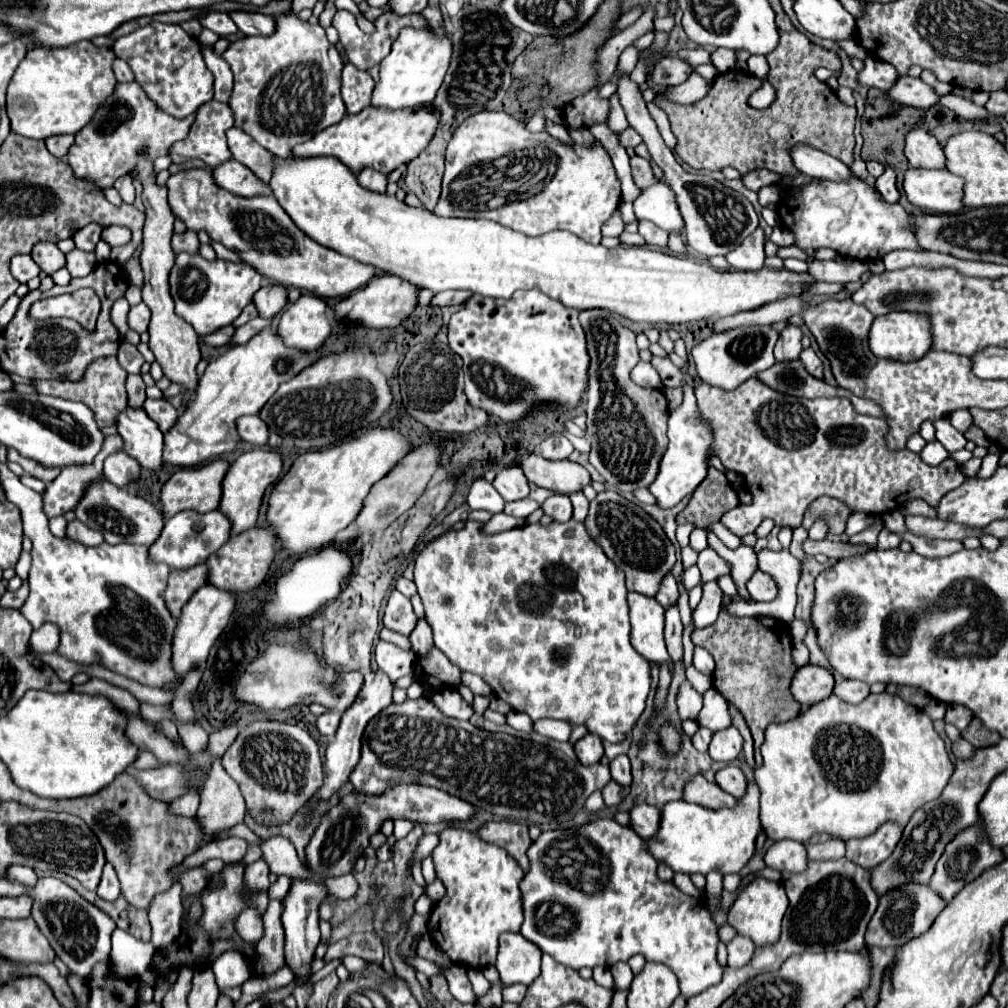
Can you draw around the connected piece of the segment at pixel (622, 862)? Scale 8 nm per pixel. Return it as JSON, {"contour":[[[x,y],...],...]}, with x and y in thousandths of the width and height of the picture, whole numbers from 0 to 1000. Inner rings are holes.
{"contour":[[[596,812],[596,813],[588,813],[576,821],[564,821],[564,823],[549,823],[549,825],[539,825],[535,829],[533,835],[527,837],[525,841],[525,853],[527,853],[527,863],[521,867],[519,875],[517,875],[517,887],[519,887],[519,901],[521,901],[521,915],[517,919],[517,927],[527,933],[529,937],[533,937],[541,946],[549,948],[553,954],[564,958],[564,960],[590,960],[590,958],[608,958],[612,954],[622,954],[626,948],[636,946],[640,948],[642,954],[654,954],[660,956],[662,960],[668,962],[668,966],[674,972],[674,982],[678,990],[686,990],[693,984],[697,984],[699,980],[711,976],[711,972],[715,972],[719,959],[713,958],[710,950],[711,938],[713,935],[711,917],[707,915],[701,899],[688,891],[682,889],[680,885],[676,885],[668,875],[658,875],[652,869],[652,855],[648,853],[648,849],[644,849],[644,845],[640,845],[640,831],[634,831],[632,825],[628,825],[628,821],[620,821],[616,817],[612,817],[606,812]],[[588,859],[588,875],[580,875],[578,871],[578,863]]]}

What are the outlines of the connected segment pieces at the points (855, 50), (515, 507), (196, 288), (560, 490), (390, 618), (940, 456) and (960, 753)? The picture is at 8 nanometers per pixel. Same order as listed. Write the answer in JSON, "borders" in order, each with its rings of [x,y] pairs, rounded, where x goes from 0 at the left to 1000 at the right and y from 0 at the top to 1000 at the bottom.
{"borders":[[[[848,39],[835,40],[830,42],[832,46],[840,53],[842,57],[857,60],[864,56]]],[[[521,494],[521,496],[513,496],[513,498],[503,498],[501,500],[501,510],[507,510],[511,514],[523,514],[533,504],[537,504],[537,502],[531,496]]],[[[186,250],[174,254],[174,262],[168,270],[168,290],[174,300],[174,310],[182,317],[186,317],[197,333],[229,321],[251,298],[251,292],[259,286],[259,282],[261,276],[255,274],[255,270],[245,262],[217,256],[203,258],[197,252]]],[[[525,450],[517,454],[515,460],[525,479],[549,486],[553,490],[564,492],[566,488],[578,486],[586,478],[584,468],[576,460],[566,458],[566,456],[547,458],[547,456],[541,456],[539,452]]],[[[390,585],[386,591],[386,597],[384,597],[384,603],[382,603],[380,617],[386,625],[406,631],[410,627],[410,623],[414,621],[414,611],[410,607],[406,593],[402,593],[398,587]]],[[[922,438],[922,440],[916,444],[916,448],[914,448],[916,458],[922,460],[922,462],[930,462],[930,460],[936,458],[939,452],[941,452],[941,448],[934,442],[934,438]]],[[[951,732],[949,736],[945,736],[943,744],[945,744],[945,748],[947,748],[949,754],[959,754],[959,752],[963,752],[965,746],[967,746],[967,744],[963,742],[963,738],[961,738],[959,734],[955,734],[955,732]]]]}

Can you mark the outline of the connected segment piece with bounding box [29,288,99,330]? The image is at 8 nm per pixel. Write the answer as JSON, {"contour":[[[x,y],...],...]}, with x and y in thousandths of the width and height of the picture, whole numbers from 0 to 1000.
{"contour":[[[80,286],[70,292],[39,298],[29,308],[29,313],[33,315],[57,315],[57,313],[72,315],[86,327],[94,325],[96,312],[98,312],[98,298],[90,286]]]}

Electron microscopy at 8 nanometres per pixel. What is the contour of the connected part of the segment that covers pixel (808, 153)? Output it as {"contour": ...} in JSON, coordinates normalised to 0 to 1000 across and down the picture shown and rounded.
{"contour":[[[789,143],[785,149],[785,159],[789,167],[805,177],[820,177],[820,179],[836,179],[844,175],[842,165],[838,165],[834,159],[828,159],[820,151],[814,151],[801,143]]]}

